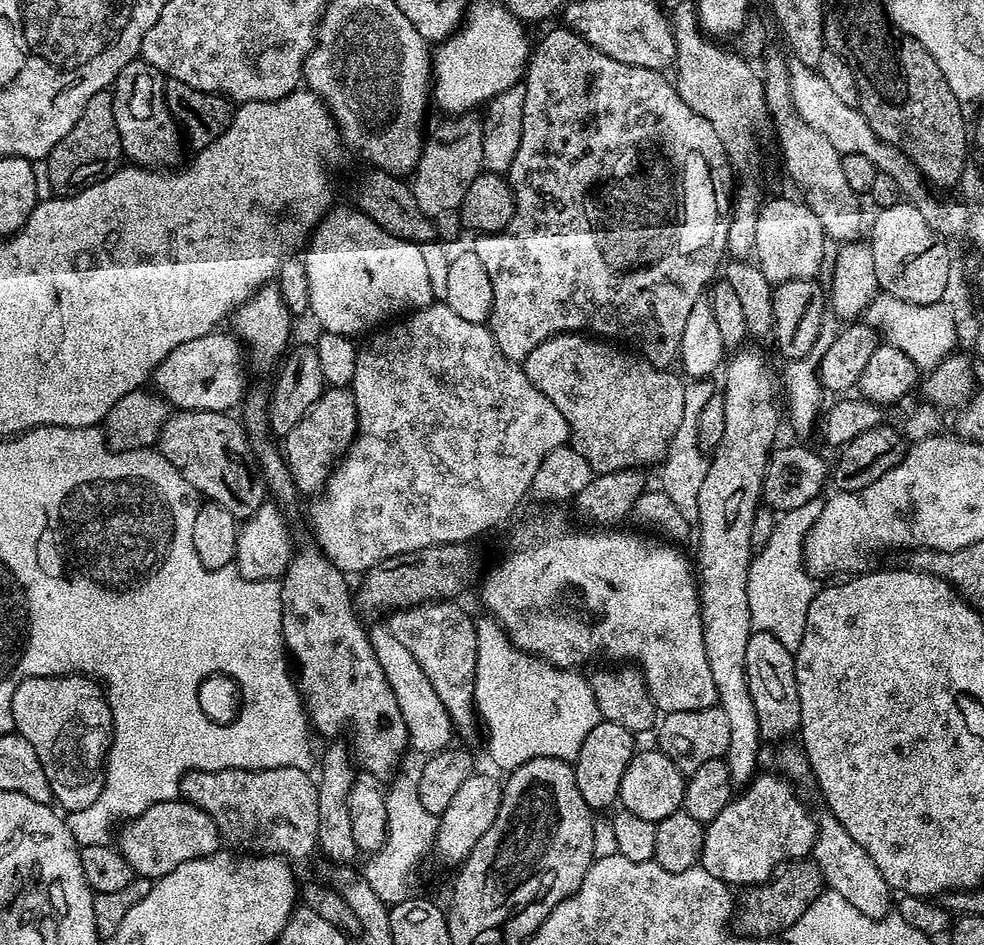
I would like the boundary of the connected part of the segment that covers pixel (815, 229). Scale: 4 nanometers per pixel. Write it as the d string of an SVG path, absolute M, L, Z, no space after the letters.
M784 196L777 200L765 199L756 216L754 260L774 286L791 280L810 280L819 274L825 237L822 222L818 222L818 214L814 214L803 199L795 199L787 200Z

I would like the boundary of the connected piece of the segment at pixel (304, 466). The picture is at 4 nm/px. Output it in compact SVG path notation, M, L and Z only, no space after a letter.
M325 387L318 402L314 402L314 406L306 414L306 418L302 418L302 422L298 422L298 426L294 426L294 430L290 430L290 434L282 438L282 455L288 463L297 493L316 494L323 489L334 465L352 445L357 426L358 410L351 387Z

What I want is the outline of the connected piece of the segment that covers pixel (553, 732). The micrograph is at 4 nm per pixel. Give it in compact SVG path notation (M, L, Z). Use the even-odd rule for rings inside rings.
M487 614L477 615L476 622L476 641L478 642L478 658L476 659L476 686L474 688L474 698L476 699L476 711L478 713L479 723L488 731L488 756L503 770L511 770L522 766L526 762L530 762L534 758L558 758L569 762L575 761L578 750L582 750L582 742L586 742L586 734L590 734L590 730L594 730L594 726L598 726L601 714L598 710L598 702L594 702L594 694L592 693L591 683L587 679L584 680L579 675L579 671L570 668L556 668L547 660L541 660L539 656L531 656L528 652L517 647L512 643L512 639L505 632L503 626L498 621L493 620Z

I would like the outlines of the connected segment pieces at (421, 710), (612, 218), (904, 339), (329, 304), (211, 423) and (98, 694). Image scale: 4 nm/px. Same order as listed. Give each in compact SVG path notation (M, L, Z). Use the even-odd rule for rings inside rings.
M380 622L374 626L371 625L370 635L374 650L378 654L378 662L386 674L386 680L390 682L390 688L394 690L394 696L398 698L402 718L406 718L411 751L431 754L449 747L453 743L452 736L454 737L452 719L446 706L442 706L442 698L434 694L434 686L430 686L430 678L422 674L422 666L418 666L414 654L410 654L410 650L406 650L406 646L402 646L402 642L394 638L394 634L390 634L387 623Z
M563 26L550 29L537 44L535 41L522 81L522 142L518 142L518 154L514 154L514 162L506 173L508 185L516 199L516 213L501 232L477 235L474 244L478 259L482 266L486 266L486 274L490 274L490 286L494 286L494 306L487 325L492 329L498 350L502 350L508 360L524 361L534 346L542 346L542 342L551 336L559 336L561 332L597 328L601 332L597 333L609 341L625 340L620 342L633 344L637 348L633 349L656 368L668 370L673 367L672 363L677 363L682 332L686 330L690 310L694 310L694 302L705 295L722 264L720 244L716 241L720 236L716 186L712 182L708 160L704 157L711 148L720 144L718 134L714 134L714 126L710 126L706 118L694 114L694 110L682 102L675 83L664 76L667 75L663 71L655 72L649 68L626 66L626 62L614 62L614 58L606 58L602 50L594 50L590 42Z
M877 294L870 302L862 315L863 323L869 328L876 329L877 333L887 343L894 345L910 362L914 362L921 370L931 370L939 366L948 356L957 351L956 348L956 312L948 305L948 302L938 304L907 304L898 298L887 294Z
M355 207L338 208L324 217L302 256L306 278L310 278L311 319L316 319L325 332L357 338L398 313L413 312L433 303L420 245L388 234Z
M173 411L160 431L158 450L205 501L222 506L243 522L266 503L266 489L248 433L234 417L226 412Z
M73 674L26 678L14 690L12 723L15 731L34 746L38 762L50 778L52 799L65 813L86 810L102 794L104 765L112 744L112 715L101 685L93 677Z

